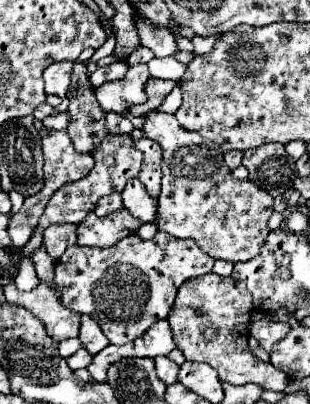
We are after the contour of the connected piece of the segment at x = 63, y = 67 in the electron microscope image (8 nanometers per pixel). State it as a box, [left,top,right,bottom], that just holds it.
[45,61,73,97]

